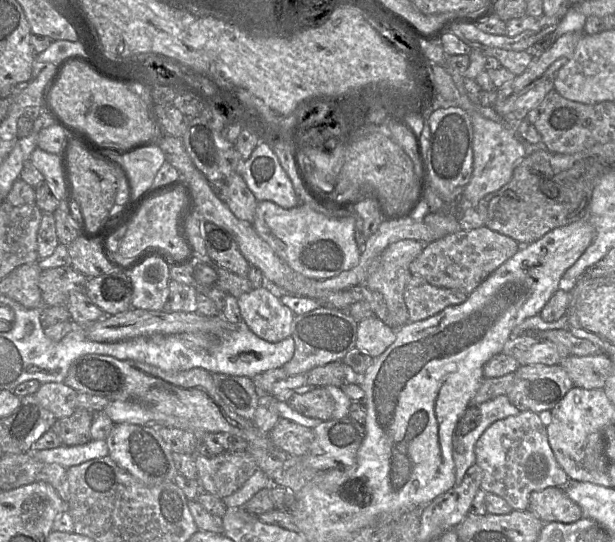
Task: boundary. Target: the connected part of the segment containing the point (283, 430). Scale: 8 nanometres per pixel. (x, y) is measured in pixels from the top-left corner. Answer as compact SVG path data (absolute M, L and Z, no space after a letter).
M280 418L269 437L279 449L294 456L304 456L312 444L313 430L288 419Z

